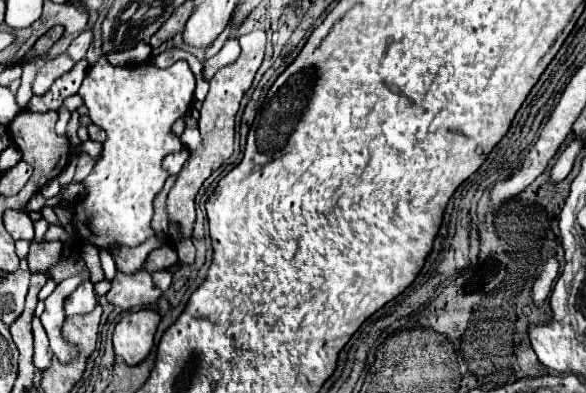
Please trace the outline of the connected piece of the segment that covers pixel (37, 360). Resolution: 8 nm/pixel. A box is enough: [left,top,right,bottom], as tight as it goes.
[33,316,53,370]

